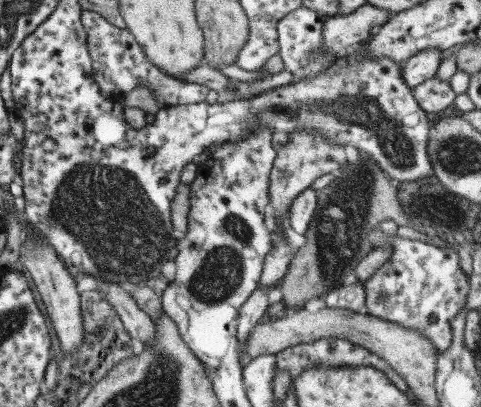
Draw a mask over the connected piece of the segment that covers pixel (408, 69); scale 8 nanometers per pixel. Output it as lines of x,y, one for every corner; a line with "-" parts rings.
423,50
419,54
415,54
411,60
407,60
401,68
399,68
399,78
405,84
405,88
409,92
413,92
415,86
423,84
425,80
433,78
437,74
437,68
441,64
445,54
437,52
437,50

